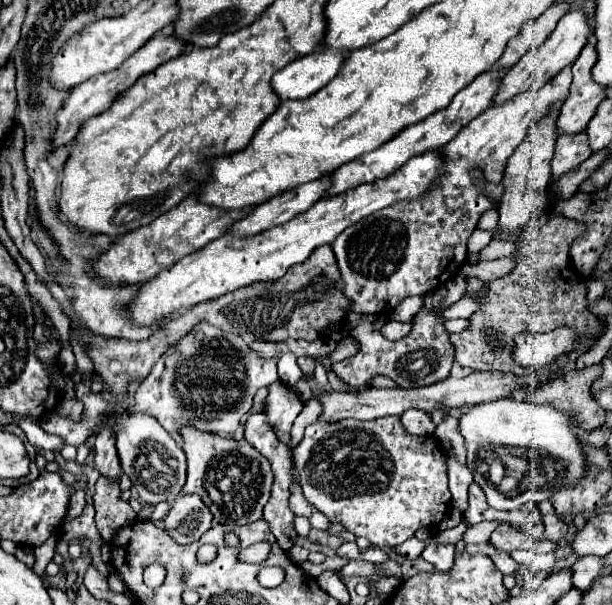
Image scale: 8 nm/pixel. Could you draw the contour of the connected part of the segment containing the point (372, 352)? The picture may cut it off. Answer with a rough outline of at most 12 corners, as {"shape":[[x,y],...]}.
{"shape":[[430,291],[412,331],[388,341],[376,315],[352,329],[360,351],[334,363],[348,385],[376,375],[404,389],[446,379],[454,347]]}

